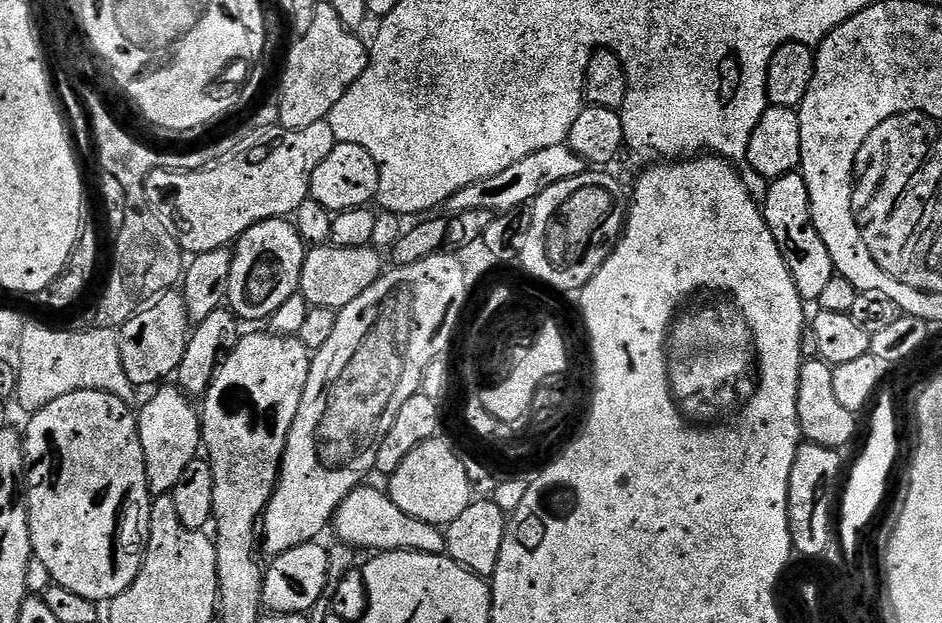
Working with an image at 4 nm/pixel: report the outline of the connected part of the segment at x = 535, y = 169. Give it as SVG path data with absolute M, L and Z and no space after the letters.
M566 142L550 146L547 150L538 150L538 154L530 154L530 158L522 158L522 162L514 162L514 166L502 170L502 174L494 174L494 178L482 178L482 182L460 188L458 194L451 196L442 208L452 216L466 210L486 210L493 214L509 212L531 205L543 192L550 190L550 186L558 186L558 182L570 182L570 178L578 178L589 168L582 154L575 152Z

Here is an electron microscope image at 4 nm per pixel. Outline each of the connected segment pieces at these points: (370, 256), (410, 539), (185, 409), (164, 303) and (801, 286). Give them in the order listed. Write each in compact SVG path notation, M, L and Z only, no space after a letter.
M332 243L317 244L307 249L299 293L313 308L342 309L350 306L365 290L384 275L386 265L376 246L367 248L339 248Z
M363 484L348 495L334 517L334 529L336 536L341 540L341 545L363 550L370 549L370 552L381 551L409 551L434 554L435 556L445 555L447 548L445 546L444 532L435 524L422 523L421 520L410 518L408 514L400 510L383 489L376 489L371 484Z
M160 386L155 389L156 392L148 401L144 404L144 409L139 409L138 412L138 423L140 425L140 441L142 442L142 454L144 455L144 461L146 462L146 474L148 475L148 489L152 491L153 497L166 496L171 494L174 490L174 486L178 486L178 481L182 478L182 473L186 471L186 466L190 466L190 462L197 459L198 453L202 448L202 433L200 431L200 412L198 411L191 399L185 393L181 392L179 387L171 386L172 388L164 388L168 386Z
M169 290L163 296L157 296L151 304L141 308L123 324L118 330L118 335L122 370L126 370L126 378L130 378L134 386L156 386L167 381L164 379L167 376L169 379L180 367L190 335L190 321L183 295L179 291Z
M799 171L780 176L769 183L768 193L762 201L762 211L766 226L770 226L770 234L774 234L774 242L778 242L778 250L782 250L782 258L786 260L798 294L806 302L819 302L822 289L830 282L834 269L826 245L822 238L818 238L818 230L814 230L810 214L810 194Z

